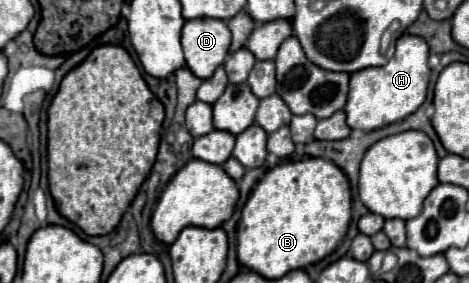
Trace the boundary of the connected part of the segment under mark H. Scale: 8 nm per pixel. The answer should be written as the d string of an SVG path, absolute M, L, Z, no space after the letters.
M404 33L396 41L396 53L384 67L368 67L350 75L350 91L344 107L350 129L374 131L414 113L426 99L430 81L428 43L416 35Z

